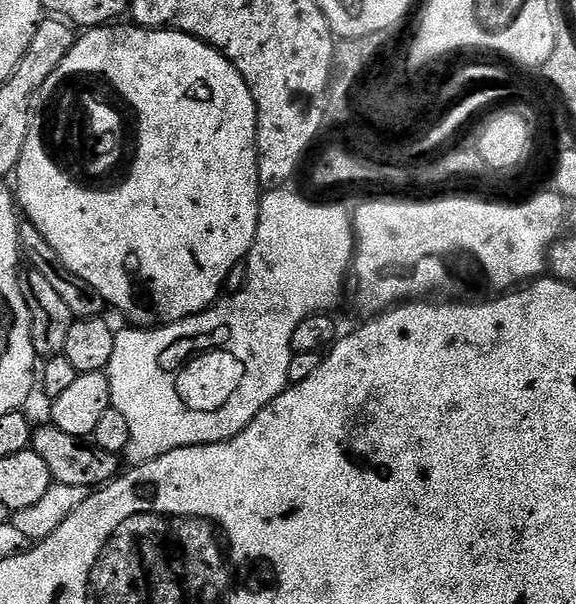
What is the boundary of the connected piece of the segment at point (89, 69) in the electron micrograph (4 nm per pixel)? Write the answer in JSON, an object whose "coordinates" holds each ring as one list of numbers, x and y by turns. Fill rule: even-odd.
{"coordinates":[[107,23,98,26,96,29,85,30,75,40,72,51,68,51,68,55,64,55,64,59,60,62,60,67,56,67,56,71,52,71,52,75,48,75,44,87,40,87,40,91,34,99,28,139,24,143,24,151,18,160,16,201,24,214,25,220,34,224,40,231,40,235,44,235,44,239,48,239,48,243,52,243,52,248,55,249,56,255,60,255,60,259,64,259,64,263,68,266,68,271,80,275,80,279,84,279,84,283,92,283,92,287,96,287,96,291,106,300,106,304,111,310,119,309,130,320,127,322,133,323,138,327,171,325,174,321,182,321,186,317,203,313,205,309,209,309,215,301,223,296,224,286,231,271,236,266,243,264,246,258,250,256,250,248,256,239,258,203,260,200,260,186,258,183,258,112,256,111,256,103,252,99,252,95,248,91,240,71,236,71,234,64,223,53,213,49,206,42,172,29,144,29,141,25,133,23,127,23,127,25,118,24,122,23]]}

